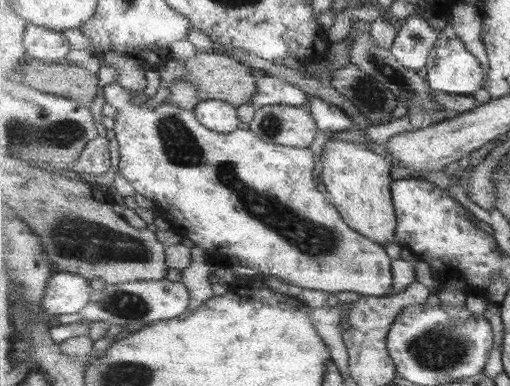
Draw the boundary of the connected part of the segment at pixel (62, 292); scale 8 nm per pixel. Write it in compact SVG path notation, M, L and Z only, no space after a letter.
M71 272L53 274L45 289L42 306L51 316L79 314L92 298L90 281Z

